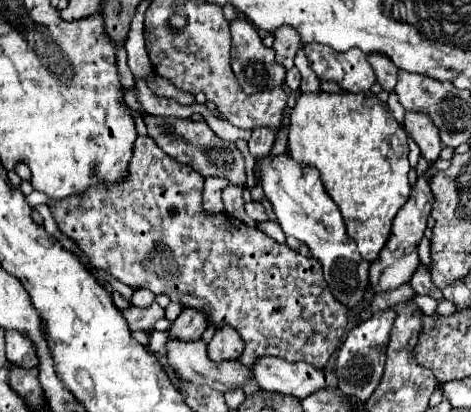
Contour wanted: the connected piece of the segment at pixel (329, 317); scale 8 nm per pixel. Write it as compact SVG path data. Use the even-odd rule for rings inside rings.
M139 136L137 144L135 144L135 152L133 152L133 160L129 164L129 172L131 176L127 176L121 184L115 184L113 188L91 188L89 192L83 192L81 196L69 196L69 200L51 200L51 214L57 220L59 228L77 242L77 246L85 252L85 256L89 258L93 268L105 270L109 274L113 274L117 280L121 280L123 284L131 286L131 288L147 288L153 294L167 294L171 298L171 302L179 302L185 308L197 308L201 312L205 312L207 320L211 326L215 328L223 328L223 326L231 326L239 332L239 336L245 342L245 350L239 356L239 362L247 368L251 368L259 358L263 356L277 356L283 358L287 362L307 362L313 368L325 368L327 360L331 358L331 354L341 346L345 328L347 328L347 308L331 294L331 288L327 286L325 278L323 278L323 268L315 258L307 258L295 250L291 250L285 244L277 244L273 238L269 238L267 234L263 234L257 228L249 228L247 224L243 224L241 220L233 218L233 216L225 216L225 214L217 214L217 216L207 216L201 208L201 192L203 192L203 176L199 172L195 172L193 168L179 164L177 160L173 160L171 156L167 156L153 138L149 136Z

